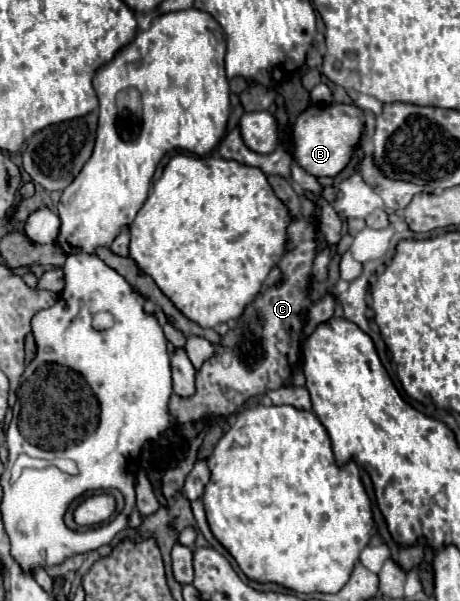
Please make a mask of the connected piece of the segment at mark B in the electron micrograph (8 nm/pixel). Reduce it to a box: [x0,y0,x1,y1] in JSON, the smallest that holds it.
[294,105,364,177]

